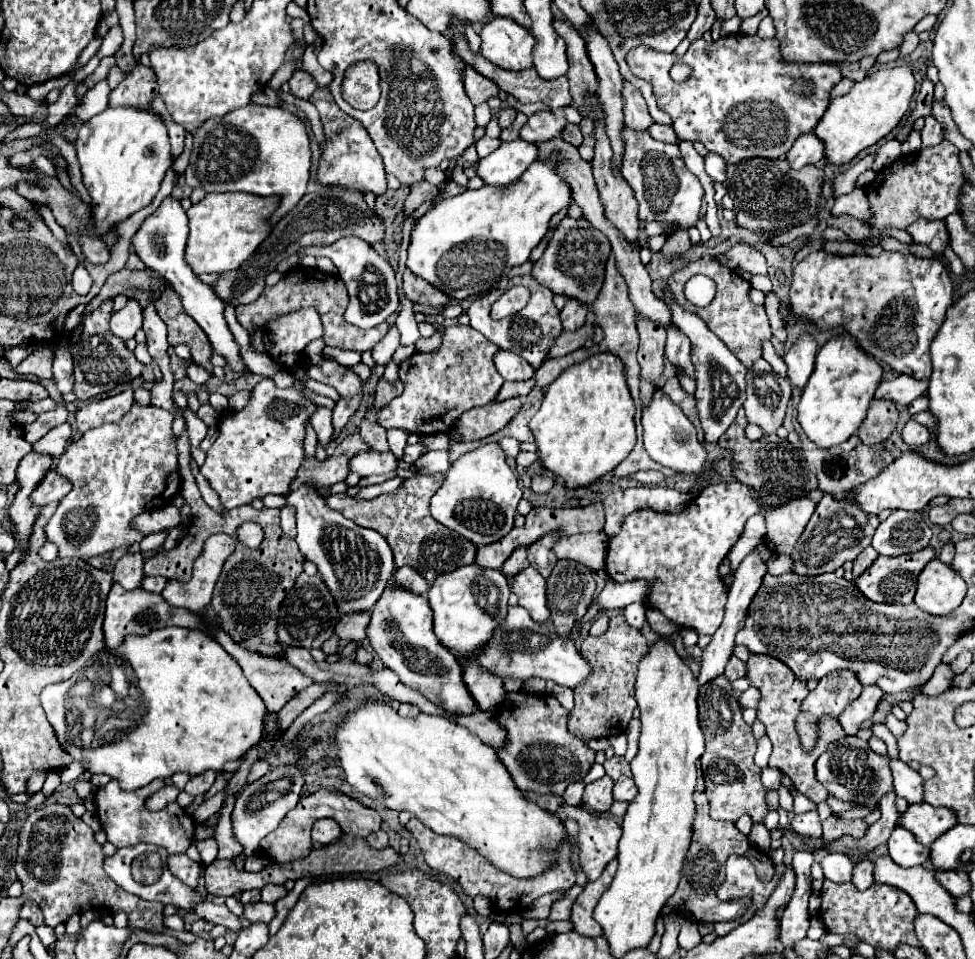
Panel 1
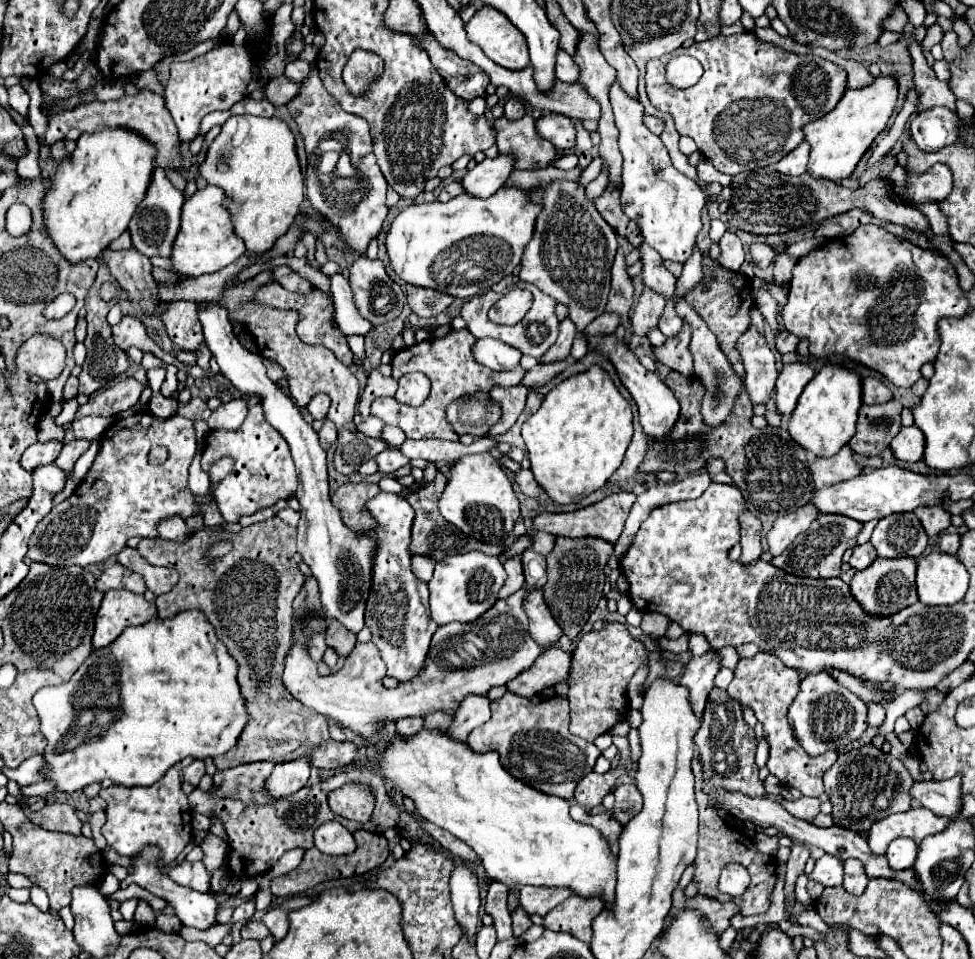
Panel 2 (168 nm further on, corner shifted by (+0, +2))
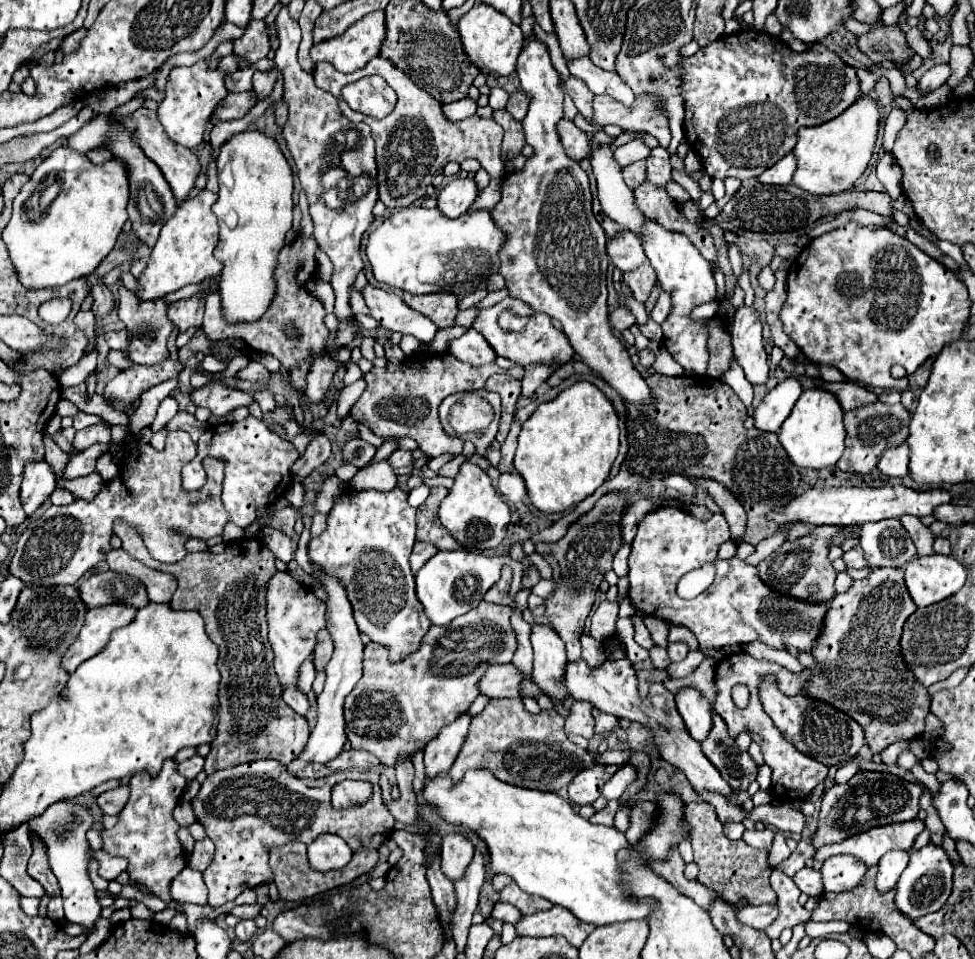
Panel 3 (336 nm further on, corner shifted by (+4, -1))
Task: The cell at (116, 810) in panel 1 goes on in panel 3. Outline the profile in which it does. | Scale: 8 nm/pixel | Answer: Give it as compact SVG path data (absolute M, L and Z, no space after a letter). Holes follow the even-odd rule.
M171 759L165 761L165 767L157 779L149 779L149 775L133 775L129 781L131 797L123 811L117 815L117 825L101 831L103 851L113 857L127 859L131 881L145 883L147 889L165 901L171 901L169 883L185 867L185 851L177 837L181 825L173 819L173 809L177 807L185 785L187 779L179 775L177 765Z

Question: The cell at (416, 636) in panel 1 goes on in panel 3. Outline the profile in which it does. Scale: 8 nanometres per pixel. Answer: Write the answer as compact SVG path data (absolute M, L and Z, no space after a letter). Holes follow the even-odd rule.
M345 489L339 499L335 499L329 511L327 529L309 543L309 559L319 563L331 575L337 575L347 589L349 601L353 605L353 615L361 633L369 635L373 643L383 645L389 651L391 661L401 661L415 653L421 645L423 635L429 631L431 623L415 593L415 577L409 569L409 555L415 545L415 509L407 503L407 493L401 489L393 491L353 491Z

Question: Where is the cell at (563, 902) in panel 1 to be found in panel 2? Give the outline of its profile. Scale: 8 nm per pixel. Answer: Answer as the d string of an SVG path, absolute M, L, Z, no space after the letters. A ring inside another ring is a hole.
M521 886L519 906L529 914L545 916L551 908L569 898L571 892L567 888L537 888L537 886Z

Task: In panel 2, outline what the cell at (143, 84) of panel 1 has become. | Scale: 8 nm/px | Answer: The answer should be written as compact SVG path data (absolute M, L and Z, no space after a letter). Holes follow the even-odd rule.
M139 90L139 94L125 96L123 100L117 100L117 102L91 102L91 104L79 104L71 110L61 110L61 112L49 116L47 126L49 126L47 132L43 134L43 138L39 138L39 142L47 144L47 146L53 146L55 142L65 140L65 134L71 128L77 128L81 132L97 132L101 128L127 128L127 130L139 132L141 138L149 140L157 148L157 156L155 156L157 166L161 166L163 170L171 168L177 172L181 172L181 168L183 168L177 126L171 118L169 110L163 104L163 98L149 92L149 90Z

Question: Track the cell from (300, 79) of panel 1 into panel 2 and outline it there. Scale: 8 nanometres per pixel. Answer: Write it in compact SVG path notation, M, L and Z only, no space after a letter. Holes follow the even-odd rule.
M273 76L265 84L265 100L269 100L273 106L283 106L299 92L297 88L299 84L287 80L285 76Z

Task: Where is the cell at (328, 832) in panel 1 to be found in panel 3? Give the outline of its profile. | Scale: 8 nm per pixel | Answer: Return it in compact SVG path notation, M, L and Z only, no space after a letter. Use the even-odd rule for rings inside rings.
M319 835L311 845L309 845L309 863L317 871L331 871L331 869L341 869L345 867L353 857L351 847L339 837L339 835Z

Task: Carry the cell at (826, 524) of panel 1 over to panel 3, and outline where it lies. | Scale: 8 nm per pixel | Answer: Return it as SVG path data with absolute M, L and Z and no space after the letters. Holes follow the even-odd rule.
M815 527L809 535L783 543L775 553L771 553L765 561L757 565L761 579L765 579L769 587L799 599L807 599L807 601L817 599L813 603L831 601L835 595L833 583L835 583L837 571L829 561L829 541L833 535L839 535L843 531L845 531L843 527ZM811 587L815 587L815 591L811 591Z

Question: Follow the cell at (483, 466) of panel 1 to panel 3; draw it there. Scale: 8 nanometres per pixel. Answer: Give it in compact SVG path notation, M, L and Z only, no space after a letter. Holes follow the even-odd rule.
M465 461L455 477L455 485L449 489L449 495L439 507L439 521L461 545L485 551L495 549L505 539L507 527L511 523L511 509L491 485L491 477L479 465Z

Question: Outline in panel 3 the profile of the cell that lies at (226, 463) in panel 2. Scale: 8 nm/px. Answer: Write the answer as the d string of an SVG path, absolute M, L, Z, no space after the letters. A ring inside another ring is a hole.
M171 431L163 451L155 451L149 443L127 435L123 457L117 463L119 475L105 481L93 501L75 499L71 505L49 505L19 537L9 573L19 577L25 585L75 585L89 569L107 557L115 533L113 523L119 519L139 531L153 559L163 563L181 561L187 555L183 547L187 537L207 541L209 537L221 535L223 525L229 521L221 503L225 468L222 460L213 457L203 460L207 481L198 491L187 493L181 487L181 467L189 463L195 453L197 445L185 431Z

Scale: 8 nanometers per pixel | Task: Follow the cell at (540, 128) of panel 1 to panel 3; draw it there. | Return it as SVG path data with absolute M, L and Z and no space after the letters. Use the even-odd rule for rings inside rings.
M561 119L561 121L557 123L557 133L559 133L559 137L561 137L561 143L563 143L565 153L567 153L571 159L581 161L581 159L587 155L587 151L589 151L589 137L587 137L581 129L577 129L577 127L573 125L573 121Z

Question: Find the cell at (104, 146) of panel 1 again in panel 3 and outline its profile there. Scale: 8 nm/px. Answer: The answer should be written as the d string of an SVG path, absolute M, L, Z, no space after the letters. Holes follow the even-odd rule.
M69 147L55 149L23 185L21 193L13 203L13 217L3 231L13 265L19 273L21 283L29 289L61 287L83 275L91 275L95 267L113 249L121 227L127 221L129 201L129 171L117 157L95 165L85 153ZM55 177L59 183L57 197L49 207L41 209L37 219L29 217L29 199L41 191L43 181Z

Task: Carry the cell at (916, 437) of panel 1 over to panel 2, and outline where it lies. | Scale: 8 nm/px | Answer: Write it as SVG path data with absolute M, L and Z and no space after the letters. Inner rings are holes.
M917 426L901 428L901 432L891 442L891 452L901 462L917 462L923 458L925 438Z

